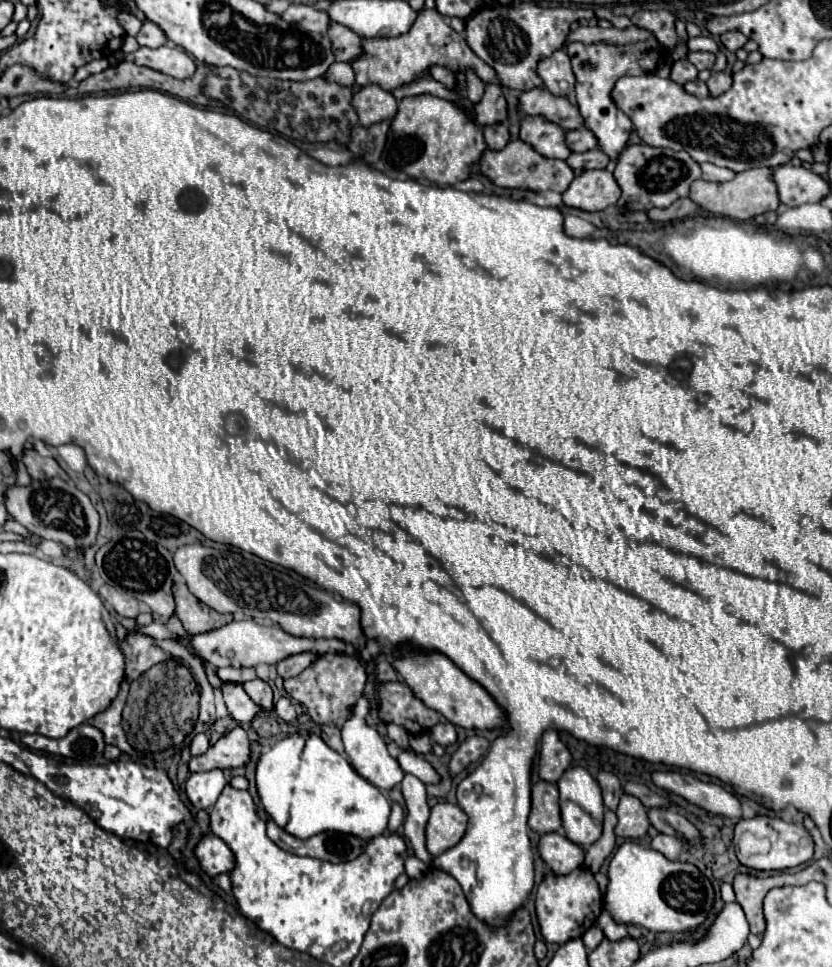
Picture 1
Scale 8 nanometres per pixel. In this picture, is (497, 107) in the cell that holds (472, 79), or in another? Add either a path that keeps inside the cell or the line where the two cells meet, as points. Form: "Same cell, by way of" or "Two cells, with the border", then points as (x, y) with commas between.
Two cells, with the border (472, 104), (476, 104), (482, 98), (482, 93), (484, 93), (486, 83)

